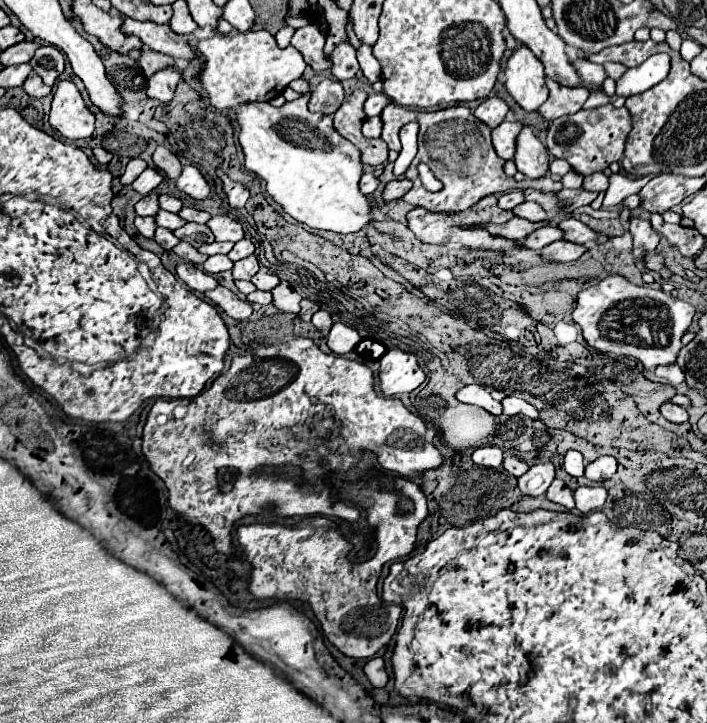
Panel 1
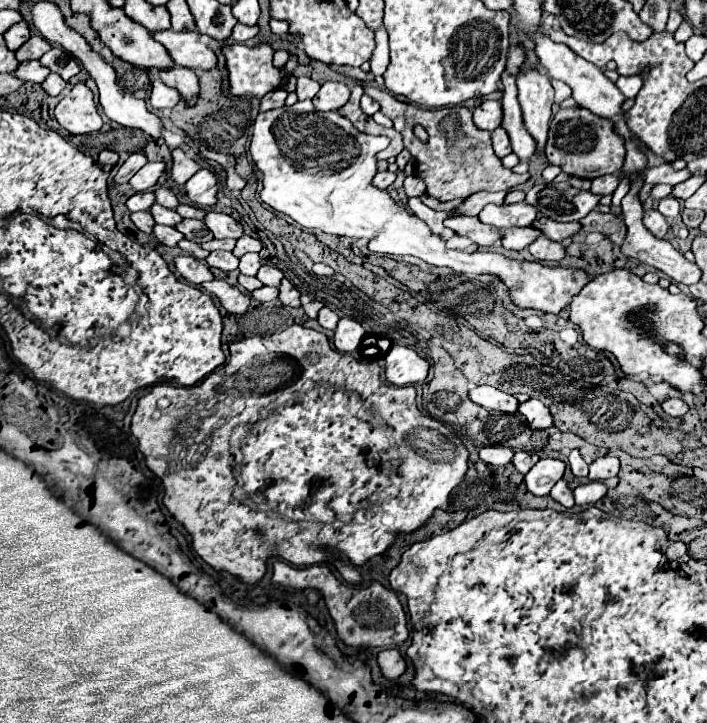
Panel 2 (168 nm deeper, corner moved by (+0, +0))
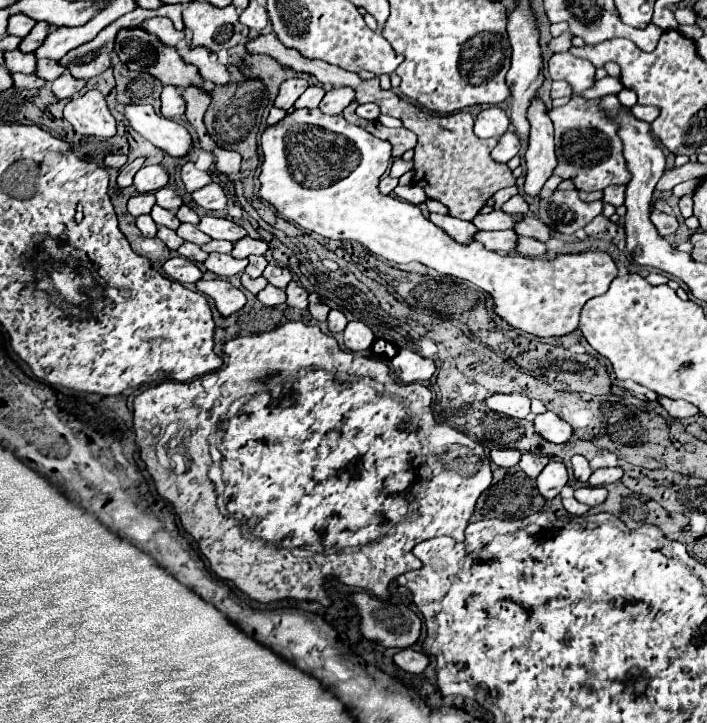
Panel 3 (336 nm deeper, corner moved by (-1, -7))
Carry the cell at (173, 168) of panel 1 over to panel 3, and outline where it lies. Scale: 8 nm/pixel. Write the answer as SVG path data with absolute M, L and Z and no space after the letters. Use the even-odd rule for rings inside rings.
M186 162L186 164L182 166L182 170L180 170L180 178L182 178L182 182L184 182L186 192L194 192L194 190L204 188L206 184L212 182L210 174L198 170L198 168L194 166L194 162Z

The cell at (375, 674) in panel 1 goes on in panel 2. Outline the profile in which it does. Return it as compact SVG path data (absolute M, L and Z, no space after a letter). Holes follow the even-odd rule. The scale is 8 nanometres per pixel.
M385 649L377 655L377 661L379 661L379 667L383 671L383 675L387 679L397 679L405 673L407 669L407 663L403 659L403 655L399 653L399 649Z

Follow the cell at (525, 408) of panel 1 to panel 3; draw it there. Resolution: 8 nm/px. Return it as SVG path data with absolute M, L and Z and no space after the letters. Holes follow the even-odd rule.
M544 412L544 414L532 416L532 424L534 424L534 430L542 438L546 438L548 442L554 442L554 444L562 444L572 436L572 426L568 422L564 422L562 418L558 418L554 412Z

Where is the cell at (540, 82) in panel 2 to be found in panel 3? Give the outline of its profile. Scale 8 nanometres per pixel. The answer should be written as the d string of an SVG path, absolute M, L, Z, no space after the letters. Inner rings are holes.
M536 96L526 112L530 122L530 142L526 150L526 184L524 190L530 196L538 196L544 182L552 176L556 168L556 154L554 154L554 128L548 116L546 104Z

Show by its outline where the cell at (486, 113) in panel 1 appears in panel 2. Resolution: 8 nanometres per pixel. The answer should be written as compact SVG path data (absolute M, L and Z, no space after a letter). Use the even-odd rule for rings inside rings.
M483 101L479 107L475 107L473 121L479 129L497 129L501 125L501 101Z

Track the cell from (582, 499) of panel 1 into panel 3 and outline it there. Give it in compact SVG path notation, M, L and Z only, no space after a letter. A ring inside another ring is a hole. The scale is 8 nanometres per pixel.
M586 486L586 488L578 488L578 490L574 492L574 498L576 498L578 502L582 502L582 504L588 504L590 508L602 504L602 502L606 500L606 496L608 496L608 492L606 492L604 486L596 486L596 488Z

